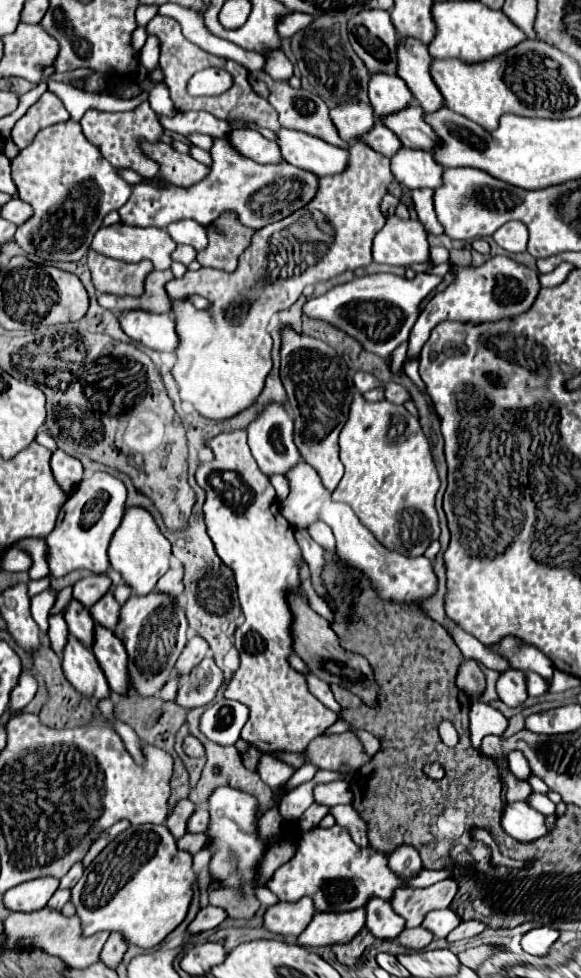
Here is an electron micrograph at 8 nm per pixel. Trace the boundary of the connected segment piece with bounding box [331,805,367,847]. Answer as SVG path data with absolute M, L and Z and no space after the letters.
M337 805L331 809L331 815L335 817L335 821L345 827L351 835L351 839L359 845L359 847L367 847L367 835L365 835L365 825L363 819L355 813L355 809L351 805Z

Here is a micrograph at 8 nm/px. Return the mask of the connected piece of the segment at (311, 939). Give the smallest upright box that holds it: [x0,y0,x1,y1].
[297,909,365,947]

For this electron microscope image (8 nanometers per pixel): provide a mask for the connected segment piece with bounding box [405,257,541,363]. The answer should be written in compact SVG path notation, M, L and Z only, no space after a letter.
M491 257L481 267L457 267L457 279L447 285L441 293L433 297L419 315L411 337L405 363L419 357L423 343L427 341L431 329L443 321L459 321L459 323L493 323L501 319L513 319L525 311L529 311L539 295L539 279L537 271L527 269L525 265L515 263L509 257Z

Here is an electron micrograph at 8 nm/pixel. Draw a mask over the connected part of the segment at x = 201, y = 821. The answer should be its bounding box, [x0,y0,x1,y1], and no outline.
[187,809,209,833]

